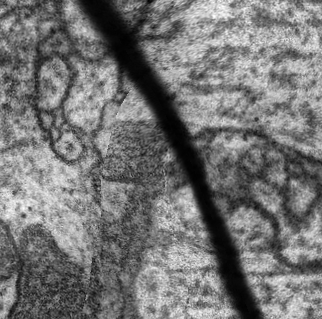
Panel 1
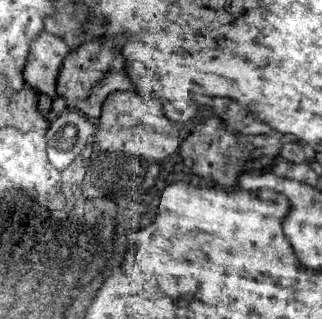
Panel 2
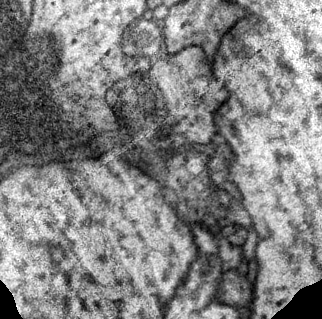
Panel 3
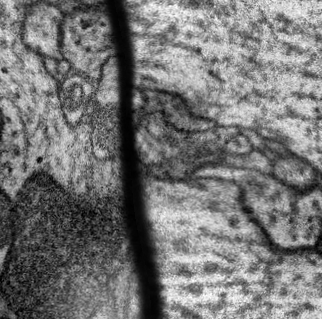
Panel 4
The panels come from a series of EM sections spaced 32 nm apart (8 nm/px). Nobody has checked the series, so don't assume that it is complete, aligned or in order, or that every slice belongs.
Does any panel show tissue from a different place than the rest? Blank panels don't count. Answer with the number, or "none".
none

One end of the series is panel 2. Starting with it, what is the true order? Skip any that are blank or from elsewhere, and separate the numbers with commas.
2, 4, 3, 1

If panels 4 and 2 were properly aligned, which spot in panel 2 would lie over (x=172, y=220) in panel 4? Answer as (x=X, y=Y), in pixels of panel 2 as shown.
(x=223, y=227)

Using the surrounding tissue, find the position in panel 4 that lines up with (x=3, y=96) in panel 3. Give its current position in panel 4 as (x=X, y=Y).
(x=48, y=260)

